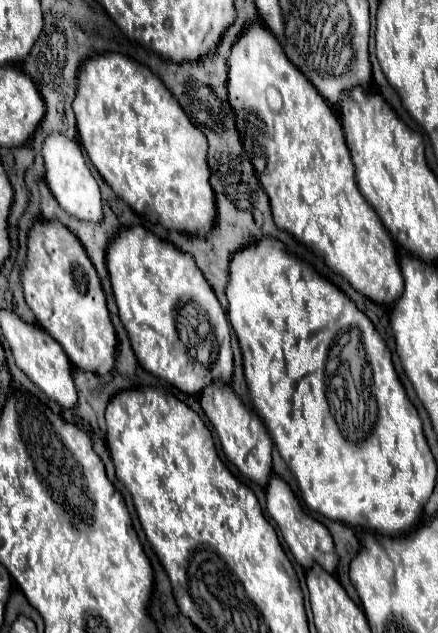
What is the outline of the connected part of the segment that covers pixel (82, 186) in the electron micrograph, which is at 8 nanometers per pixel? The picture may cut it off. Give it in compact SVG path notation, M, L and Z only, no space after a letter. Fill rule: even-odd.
M47 136L43 142L43 158L45 158L45 182L59 202L59 206L73 218L85 220L85 222L101 222L103 220L103 204L101 204L101 192L99 184L91 176L83 154L79 150L79 144L75 140L67 140L63 136Z

